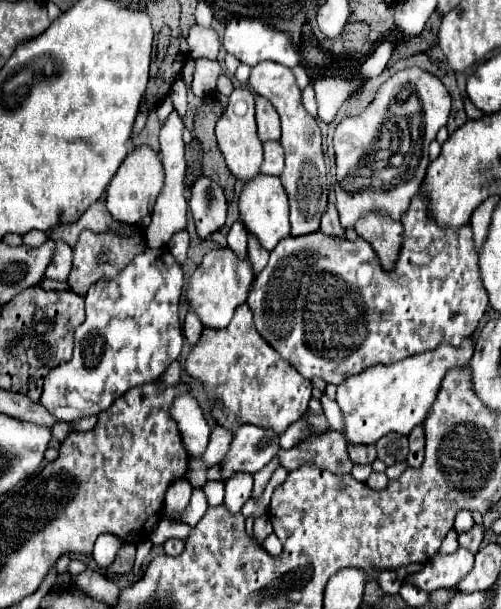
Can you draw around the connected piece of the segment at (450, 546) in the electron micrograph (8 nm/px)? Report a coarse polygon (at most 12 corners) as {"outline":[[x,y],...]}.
{"outline":[[457,532],[445,536],[443,546],[439,552],[453,554],[457,544]]}

